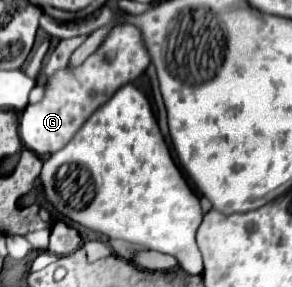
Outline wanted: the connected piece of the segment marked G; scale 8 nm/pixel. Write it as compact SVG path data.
M120 25L110 31L104 43L78 67L62 67L46 81L44 99L28 105L20 117L20 139L36 155L52 155L62 149L84 121L106 103L114 91L138 79L150 65L150 53L136 25Z

